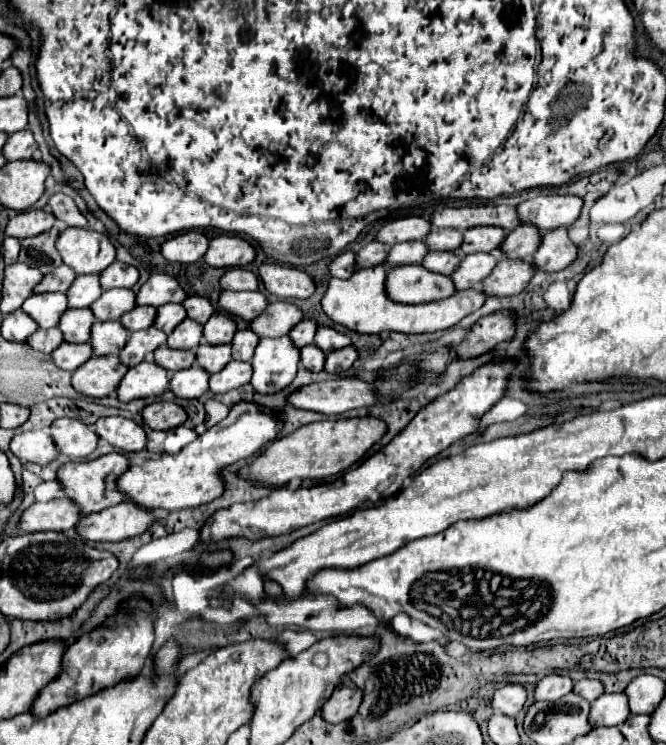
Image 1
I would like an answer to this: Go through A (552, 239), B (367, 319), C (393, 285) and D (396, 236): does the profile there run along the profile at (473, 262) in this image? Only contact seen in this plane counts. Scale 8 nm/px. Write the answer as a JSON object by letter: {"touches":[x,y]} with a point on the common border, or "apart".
{"A":"apart","B":{"touches":[467,289]},"C":{"touches":[452,283]},"D":"apart"}

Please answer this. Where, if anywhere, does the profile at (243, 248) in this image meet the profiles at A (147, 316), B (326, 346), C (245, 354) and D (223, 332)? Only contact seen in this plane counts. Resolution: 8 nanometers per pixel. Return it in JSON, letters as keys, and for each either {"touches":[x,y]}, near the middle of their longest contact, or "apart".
{"A":"apart","B":"apart","C":"apart","D":"apart"}

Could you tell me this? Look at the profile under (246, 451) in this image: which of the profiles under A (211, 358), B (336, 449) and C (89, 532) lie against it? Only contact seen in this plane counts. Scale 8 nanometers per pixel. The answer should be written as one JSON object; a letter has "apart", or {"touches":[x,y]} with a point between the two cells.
{"A":"apart","B":{"touches":[267,444]},"C":{"touches":[137,505]}}

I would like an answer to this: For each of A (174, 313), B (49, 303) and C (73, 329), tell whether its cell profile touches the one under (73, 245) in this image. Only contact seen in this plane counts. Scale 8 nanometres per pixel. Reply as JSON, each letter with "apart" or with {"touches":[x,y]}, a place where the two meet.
{"A":"apart","B":"apart","C":"apart"}

